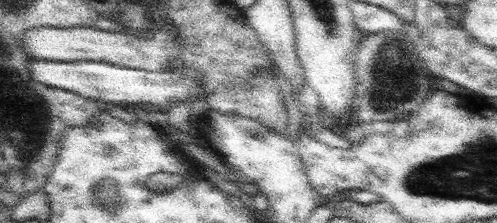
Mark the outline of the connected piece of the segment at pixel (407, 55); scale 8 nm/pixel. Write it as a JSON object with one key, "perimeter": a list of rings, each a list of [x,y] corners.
{"perimeter":[[[375,32],[367,34],[357,52],[357,66],[355,66],[355,100],[353,100],[353,114],[351,114],[351,128],[373,124],[373,122],[399,122],[407,120],[413,114],[429,92],[429,80],[425,64],[419,58],[413,42],[405,32]]]}

